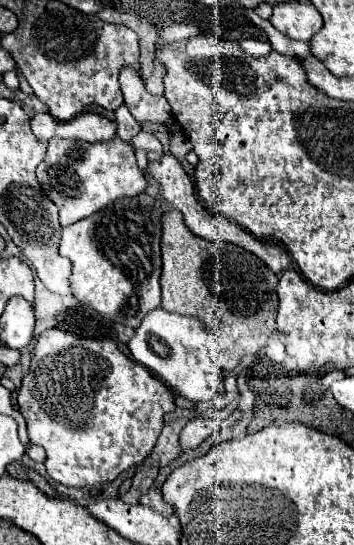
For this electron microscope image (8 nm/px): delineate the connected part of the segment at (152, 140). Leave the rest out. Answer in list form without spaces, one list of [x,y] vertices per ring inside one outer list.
[[[139,132],[139,134],[133,138],[133,146],[143,148],[143,150],[163,152],[163,144],[161,144],[161,142],[157,140],[157,136],[153,136],[151,132]]]

